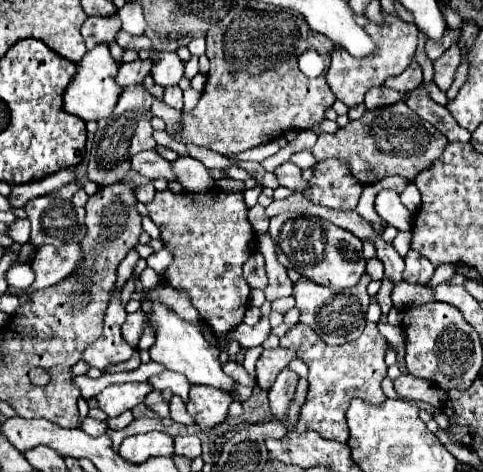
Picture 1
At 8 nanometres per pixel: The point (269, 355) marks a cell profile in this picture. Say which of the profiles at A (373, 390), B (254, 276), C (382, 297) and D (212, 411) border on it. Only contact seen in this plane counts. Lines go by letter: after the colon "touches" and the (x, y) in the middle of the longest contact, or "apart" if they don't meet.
A: touches (290, 348)
B: apart
C: apart
D: apart

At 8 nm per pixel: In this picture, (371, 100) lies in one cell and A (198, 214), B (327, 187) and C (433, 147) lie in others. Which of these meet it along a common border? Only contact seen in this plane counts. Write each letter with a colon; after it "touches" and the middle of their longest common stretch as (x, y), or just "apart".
A: apart
B: apart
C: touches (386, 105)

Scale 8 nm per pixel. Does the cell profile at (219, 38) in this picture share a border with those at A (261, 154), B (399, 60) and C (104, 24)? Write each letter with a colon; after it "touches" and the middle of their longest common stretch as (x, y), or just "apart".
A: touches (251, 148)
B: touches (328, 85)
C: apart

